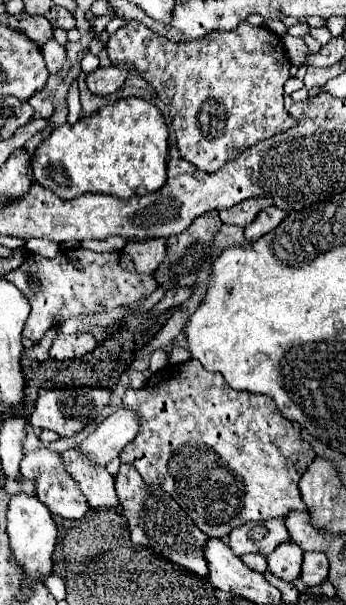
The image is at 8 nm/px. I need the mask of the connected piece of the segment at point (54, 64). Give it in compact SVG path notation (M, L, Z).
M48 39L46 45L42 45L42 55L50 73L58 73L66 61L66 51L56 39Z

